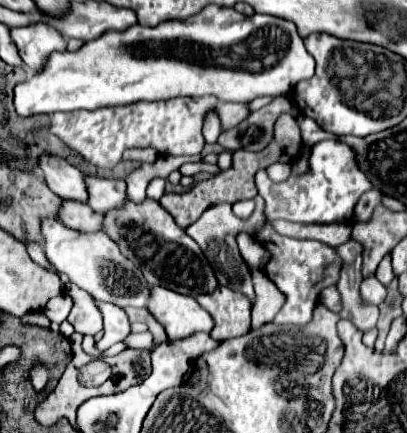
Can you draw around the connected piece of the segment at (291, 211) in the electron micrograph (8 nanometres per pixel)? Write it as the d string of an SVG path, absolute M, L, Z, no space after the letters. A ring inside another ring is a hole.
M319 142L313 146L309 158L309 170L301 176L291 174L285 182L271 182L265 170L257 172L255 184L265 200L267 220L291 220L301 224L315 224L317 220L329 222L353 222L353 208L357 198L371 188L371 182L361 174L355 152L343 142Z

